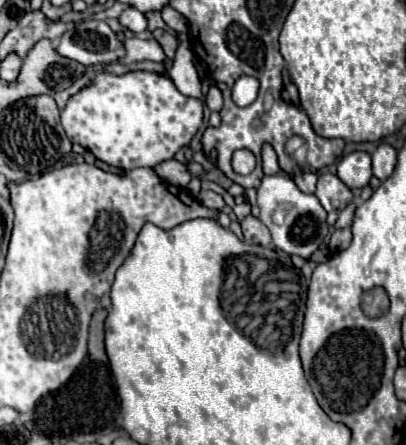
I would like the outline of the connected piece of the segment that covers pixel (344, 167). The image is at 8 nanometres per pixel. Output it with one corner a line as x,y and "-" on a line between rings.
352,151
338,161
338,177
350,187
360,189
370,183
372,163
366,151

